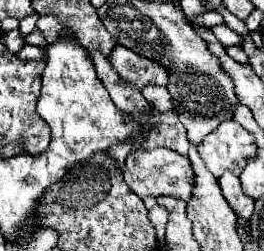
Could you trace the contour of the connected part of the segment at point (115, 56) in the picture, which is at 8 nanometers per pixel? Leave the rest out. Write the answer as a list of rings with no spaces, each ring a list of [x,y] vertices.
[[[117,46],[111,52],[111,66],[119,70],[121,78],[127,78],[129,82],[135,82],[135,86],[143,88],[147,84],[159,84],[167,86],[167,70],[163,66],[127,50],[125,46]]]

